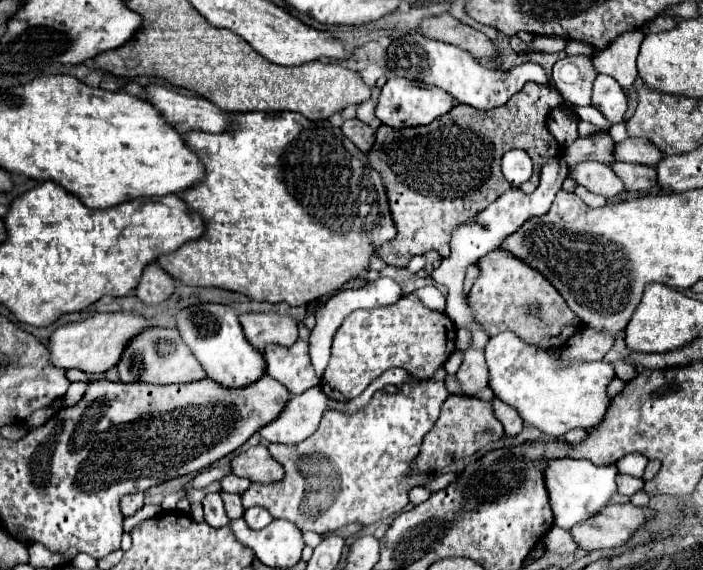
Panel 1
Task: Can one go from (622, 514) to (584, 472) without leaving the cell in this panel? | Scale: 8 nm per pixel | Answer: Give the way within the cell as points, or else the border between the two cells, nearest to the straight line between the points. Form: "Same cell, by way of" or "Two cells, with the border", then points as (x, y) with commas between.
Two cells, with the border (570, 531), (584, 521), (589, 521), (592, 517), (598, 516), (598, 513), (610, 503)

